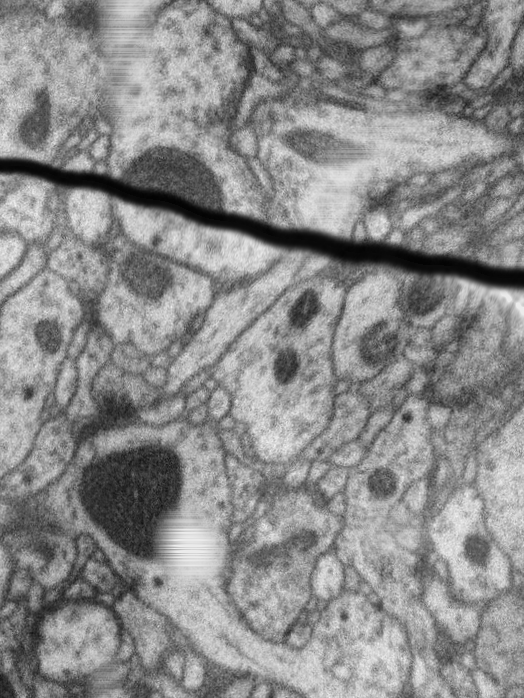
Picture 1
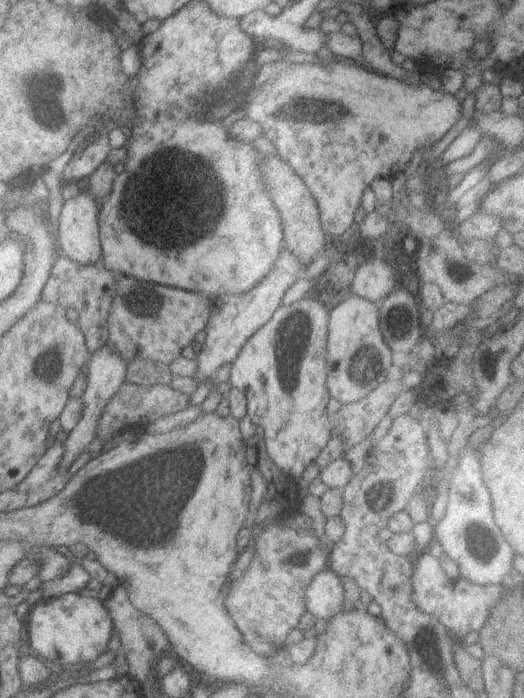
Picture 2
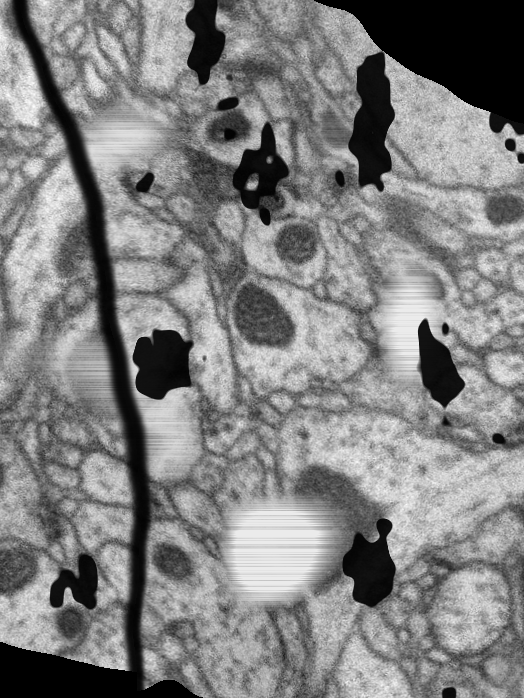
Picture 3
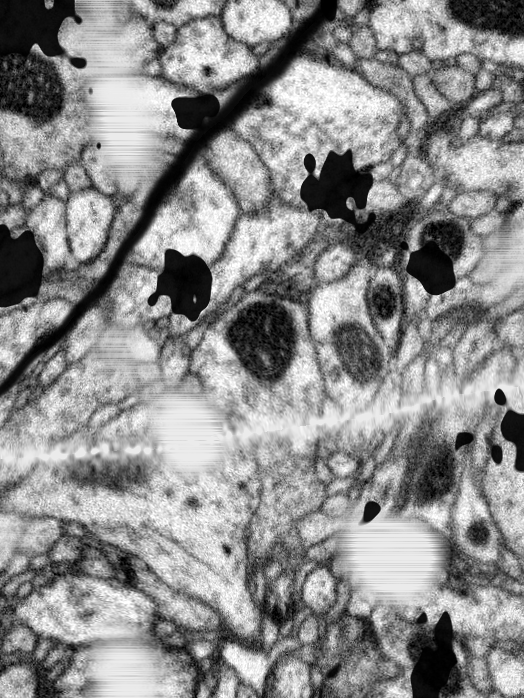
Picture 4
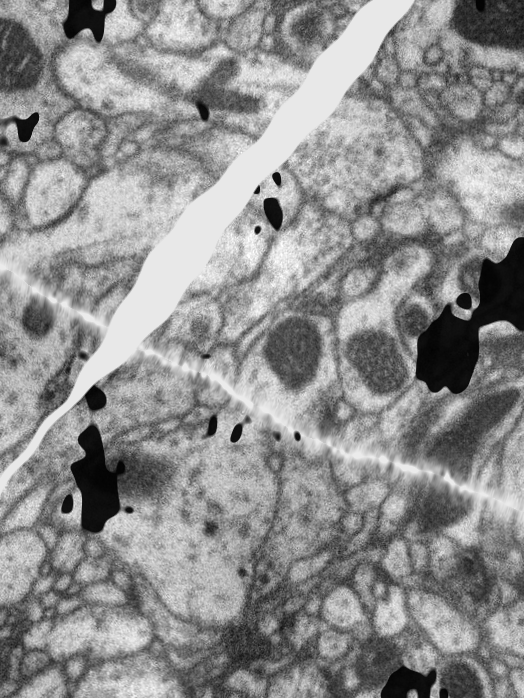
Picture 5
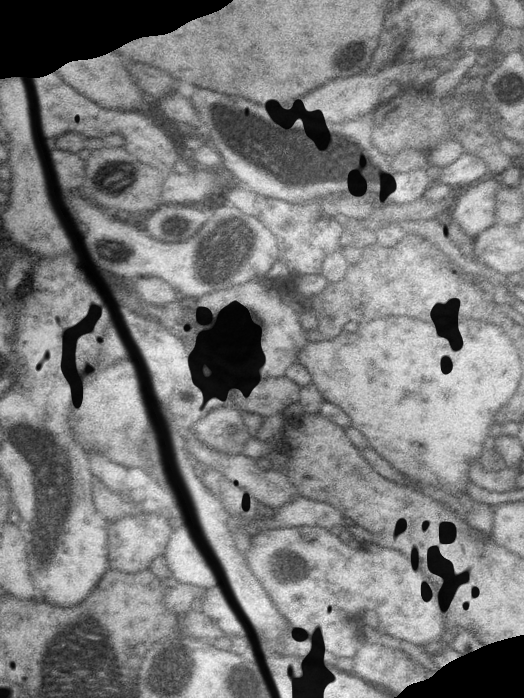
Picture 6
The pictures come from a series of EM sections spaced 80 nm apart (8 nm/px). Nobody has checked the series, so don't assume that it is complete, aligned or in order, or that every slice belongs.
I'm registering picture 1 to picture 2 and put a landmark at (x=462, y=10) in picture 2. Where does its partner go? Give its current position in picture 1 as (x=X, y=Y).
(x=465, y=34)

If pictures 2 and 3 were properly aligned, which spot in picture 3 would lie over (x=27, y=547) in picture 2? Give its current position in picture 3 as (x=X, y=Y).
(x=354, y=642)

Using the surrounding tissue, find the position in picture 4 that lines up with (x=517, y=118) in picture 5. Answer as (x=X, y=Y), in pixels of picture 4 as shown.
(x=503, y=102)

